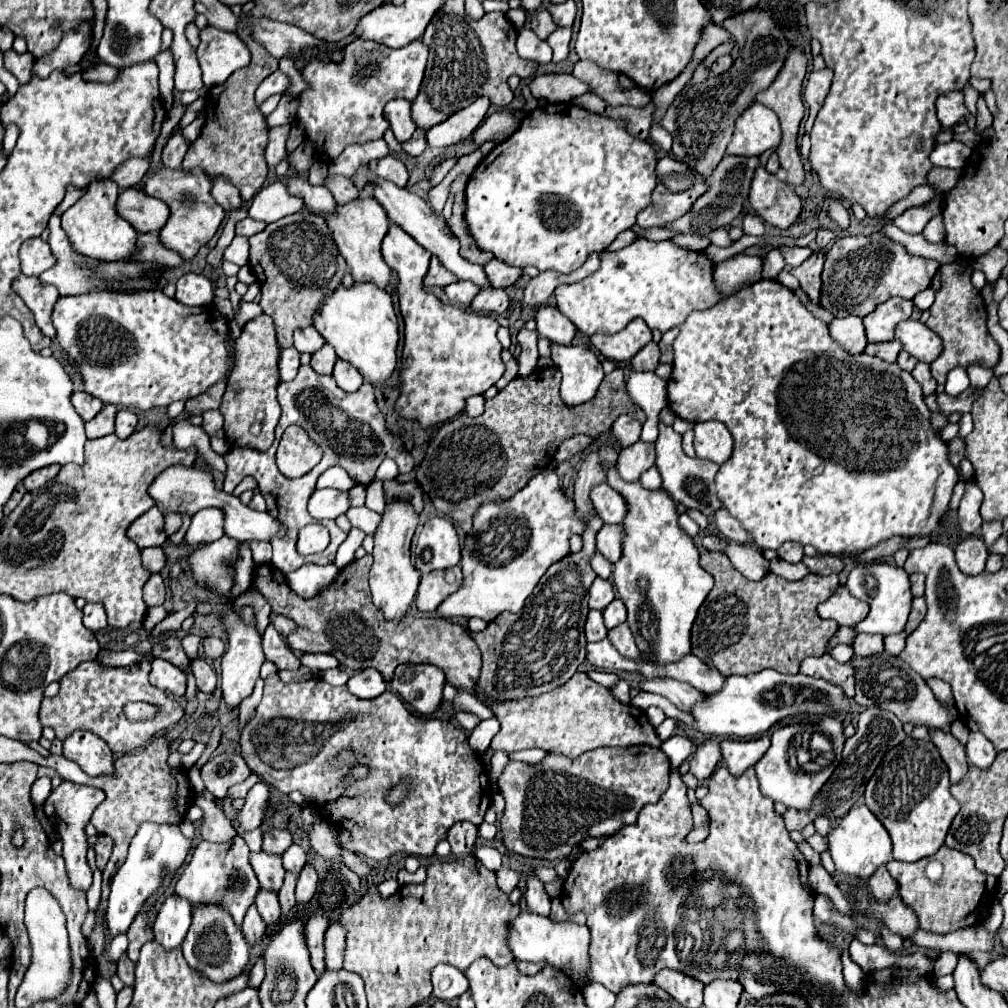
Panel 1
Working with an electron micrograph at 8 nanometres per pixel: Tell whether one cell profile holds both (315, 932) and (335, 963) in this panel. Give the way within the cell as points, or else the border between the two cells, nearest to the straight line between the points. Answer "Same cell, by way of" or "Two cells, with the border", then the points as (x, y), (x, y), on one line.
Two cells, with the border (327, 970), (325, 966), (324, 941), (326, 931), (328, 930), (328, 927), (331, 925), (331, 922)

